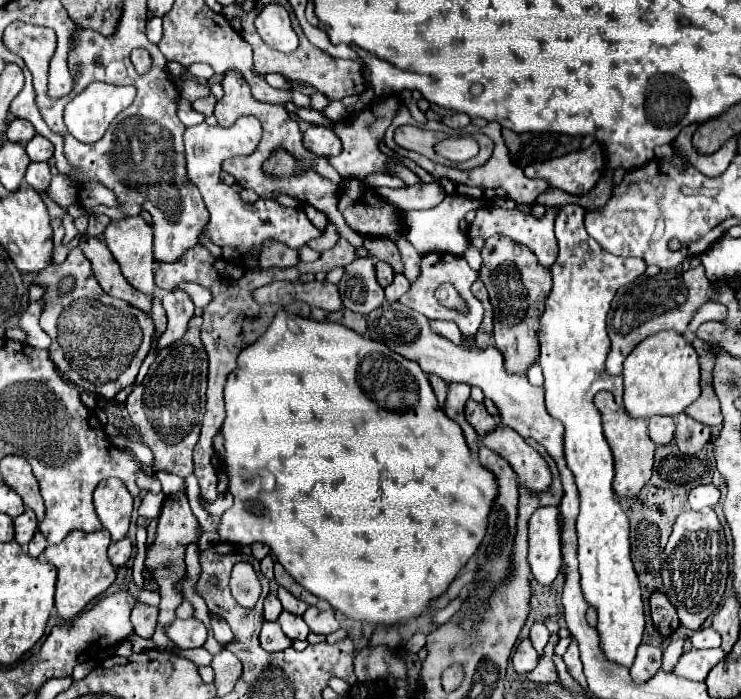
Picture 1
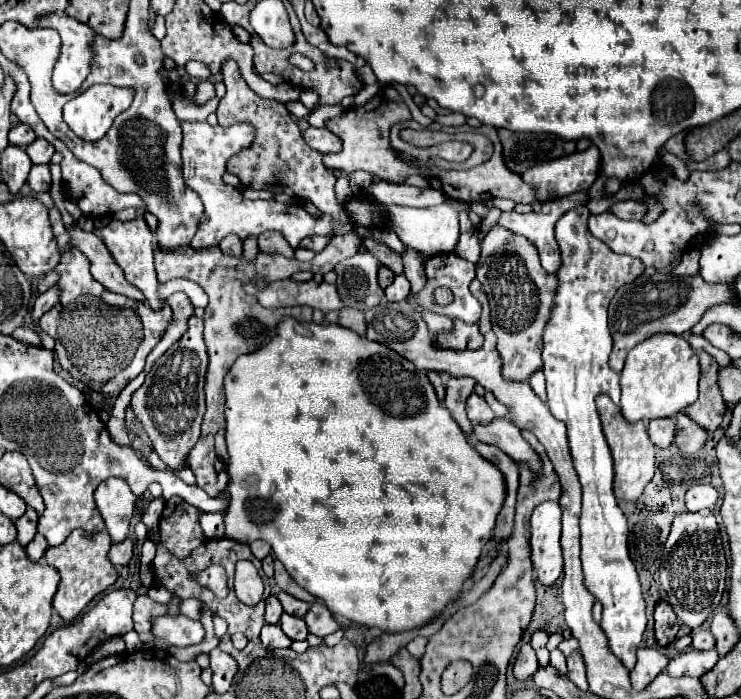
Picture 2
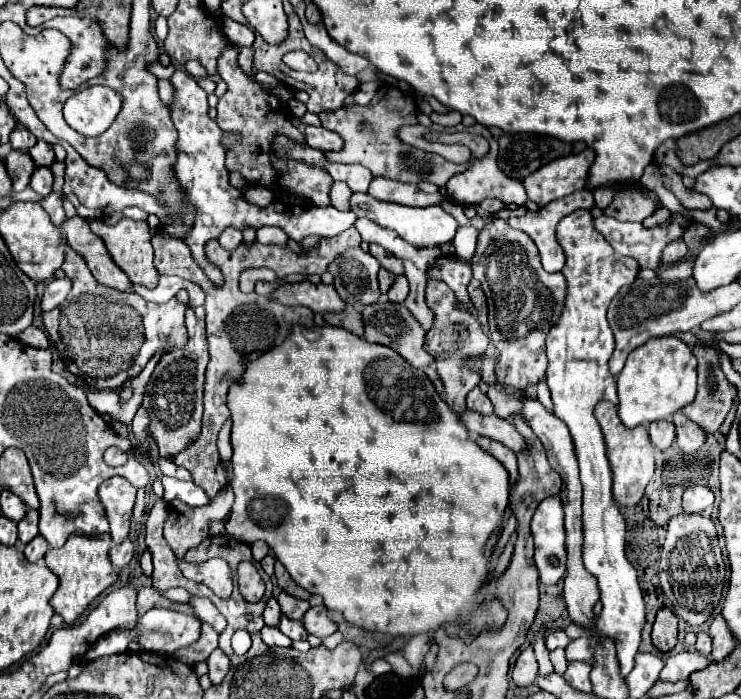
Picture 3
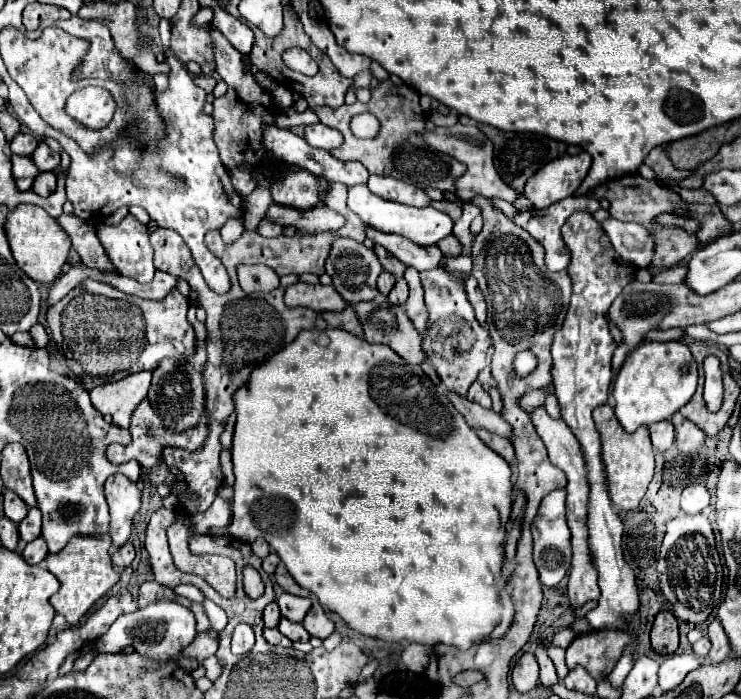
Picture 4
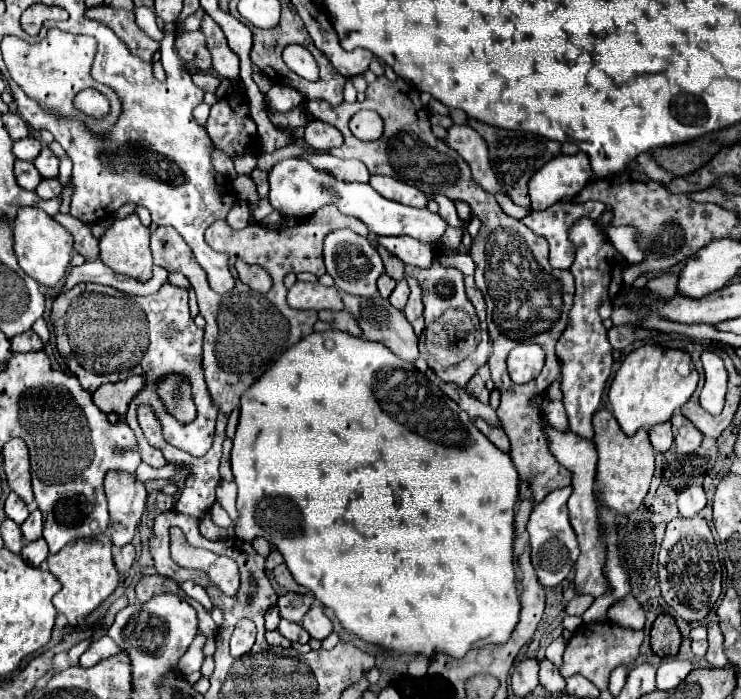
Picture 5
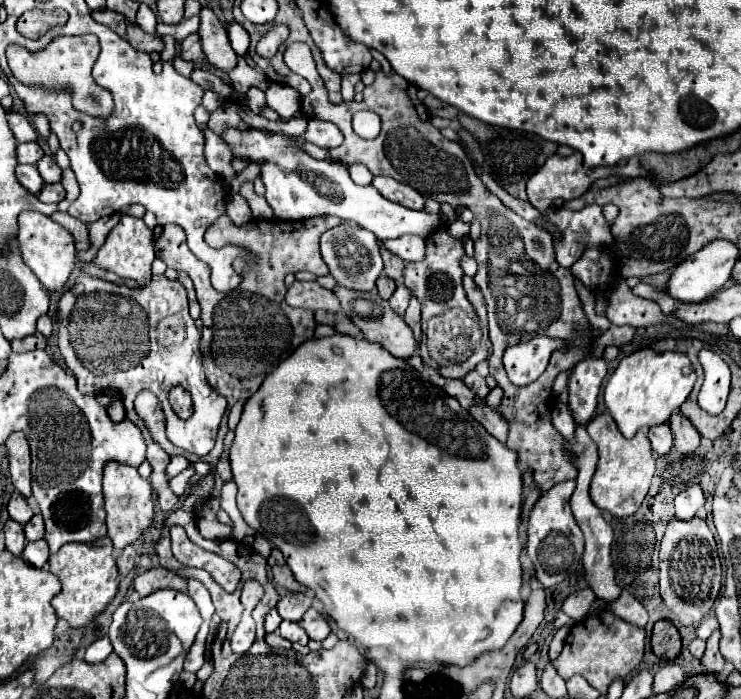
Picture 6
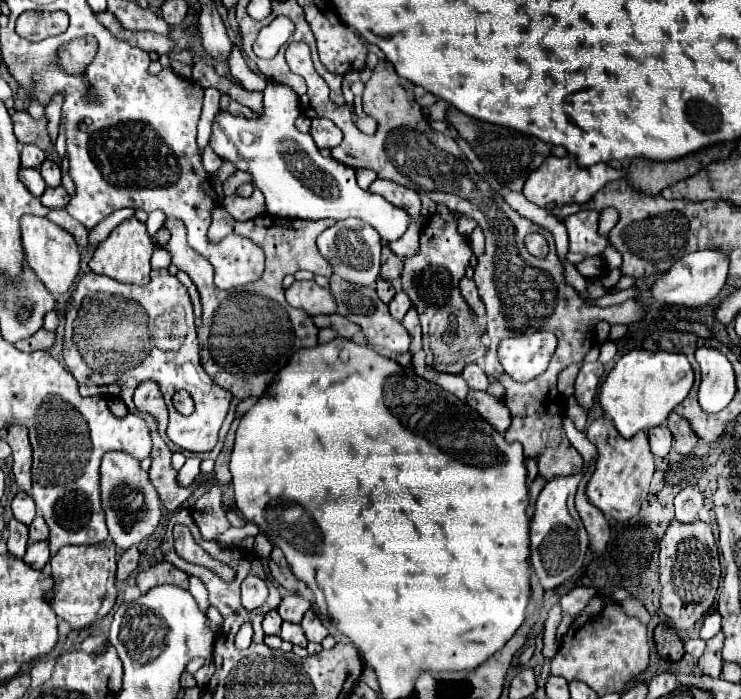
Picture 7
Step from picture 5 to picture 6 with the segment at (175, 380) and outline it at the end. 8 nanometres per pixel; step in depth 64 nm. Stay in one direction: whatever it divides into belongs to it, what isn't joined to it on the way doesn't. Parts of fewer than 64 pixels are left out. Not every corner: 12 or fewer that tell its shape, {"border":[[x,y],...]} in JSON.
{"border":[[180,386],[170,392],[170,404],[180,418],[194,412],[190,394]]}

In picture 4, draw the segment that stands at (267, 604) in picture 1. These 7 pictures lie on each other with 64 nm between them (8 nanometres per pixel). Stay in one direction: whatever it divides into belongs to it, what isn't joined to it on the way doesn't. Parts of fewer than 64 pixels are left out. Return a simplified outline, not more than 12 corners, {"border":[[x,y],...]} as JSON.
{"border":[[276,602],[264,610],[266,628],[276,628],[280,622],[280,610]]}

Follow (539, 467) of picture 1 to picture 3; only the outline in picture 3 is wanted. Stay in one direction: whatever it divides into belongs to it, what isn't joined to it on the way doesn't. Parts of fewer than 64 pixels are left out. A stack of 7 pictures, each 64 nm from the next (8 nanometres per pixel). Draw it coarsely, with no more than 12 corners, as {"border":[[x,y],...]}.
{"border":[[466,408],[462,422],[470,432],[498,440],[520,452],[526,446],[514,424],[496,414]]}

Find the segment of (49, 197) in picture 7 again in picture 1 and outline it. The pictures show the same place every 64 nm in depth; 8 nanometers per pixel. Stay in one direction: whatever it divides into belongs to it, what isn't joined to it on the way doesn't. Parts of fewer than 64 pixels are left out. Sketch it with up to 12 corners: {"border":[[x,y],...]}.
{"border":[[32,162],[26,170],[26,184],[36,192],[52,180],[46,162]]}

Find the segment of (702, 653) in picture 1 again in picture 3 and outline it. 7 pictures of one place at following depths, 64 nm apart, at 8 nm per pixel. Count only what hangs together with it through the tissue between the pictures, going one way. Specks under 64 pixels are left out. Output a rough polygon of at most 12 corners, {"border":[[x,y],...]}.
{"border":[[686,650],[668,656],[660,680],[676,682],[706,668],[706,656]]}

